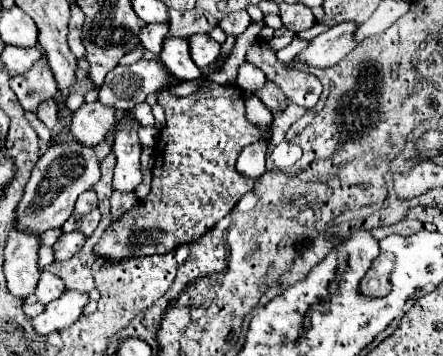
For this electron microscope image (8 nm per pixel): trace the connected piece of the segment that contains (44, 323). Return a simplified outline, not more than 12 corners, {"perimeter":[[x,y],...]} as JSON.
{"perimeter":[[64,291],[30,323],[40,337],[70,327],[88,295]]}

